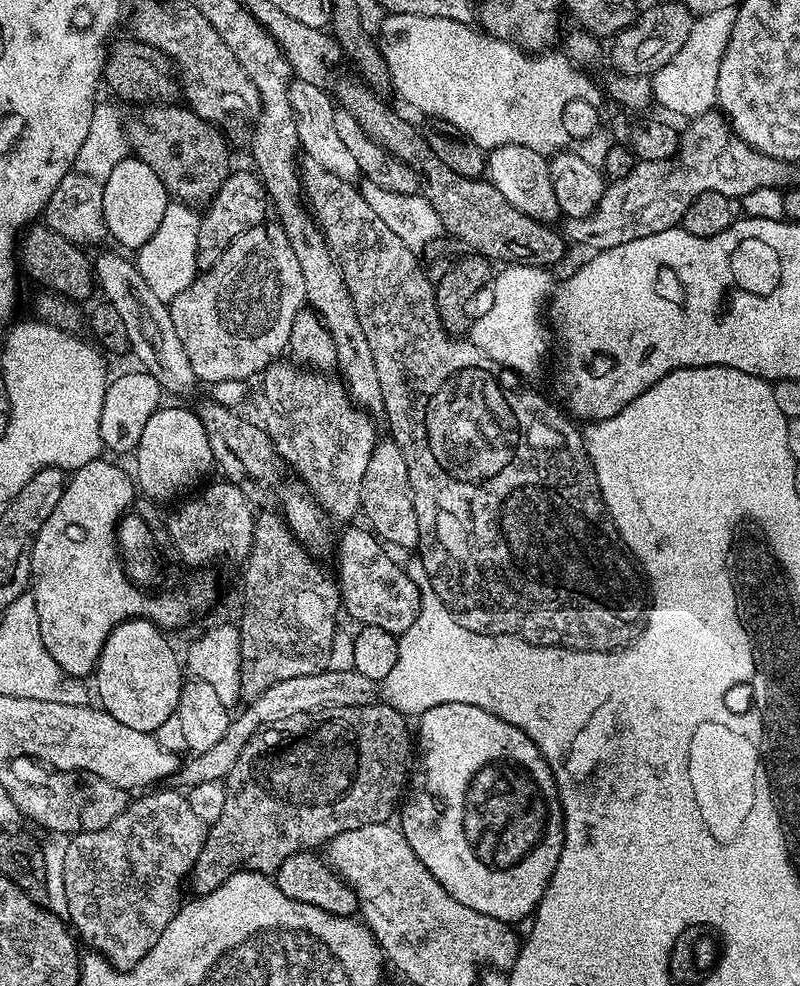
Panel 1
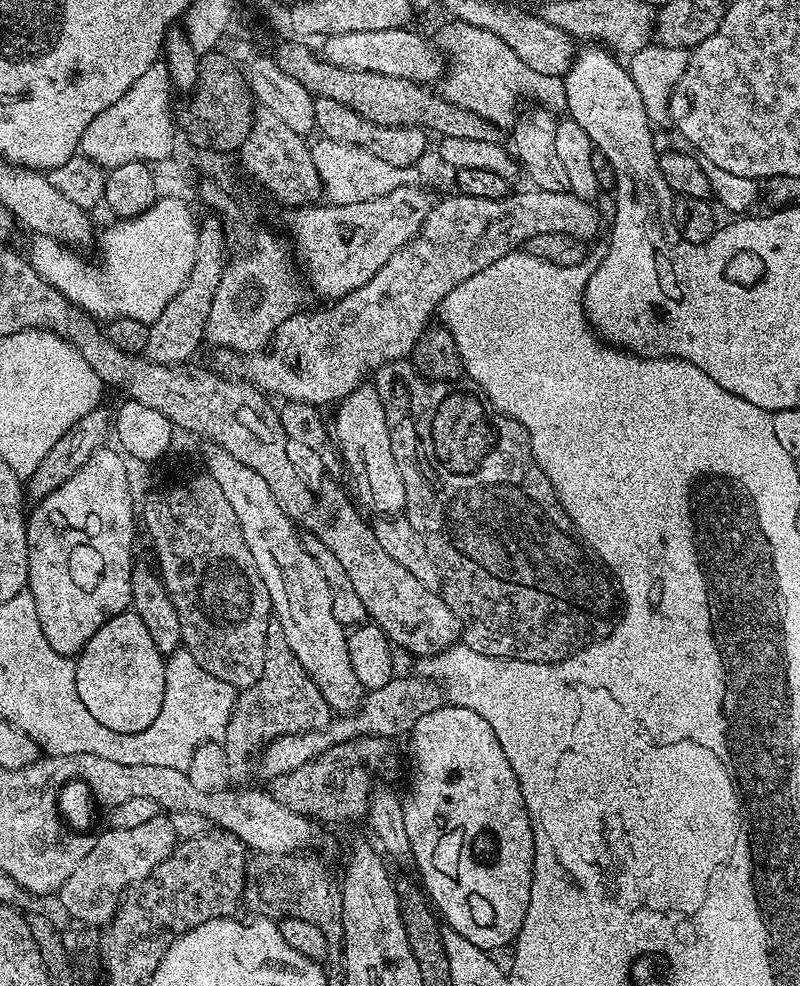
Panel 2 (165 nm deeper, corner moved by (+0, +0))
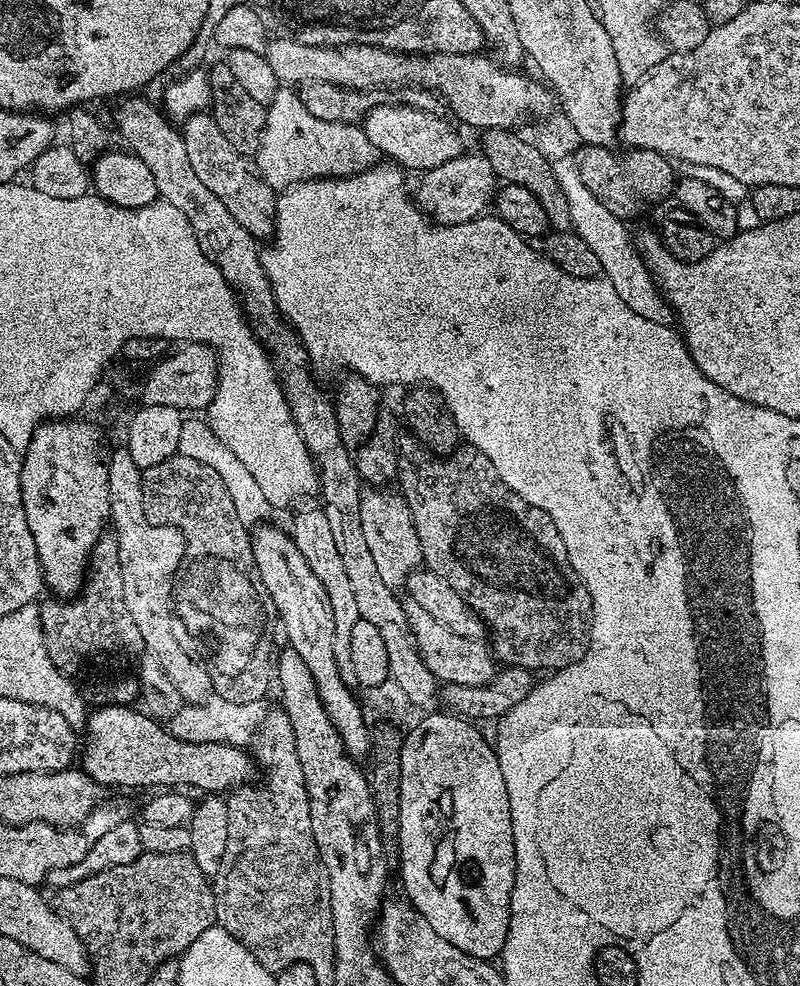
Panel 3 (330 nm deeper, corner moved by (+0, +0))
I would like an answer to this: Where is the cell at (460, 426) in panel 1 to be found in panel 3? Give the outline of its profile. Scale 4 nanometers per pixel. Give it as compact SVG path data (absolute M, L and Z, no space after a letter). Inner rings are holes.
M401 443L399 445L396 471L399 491L410 506L410 514L414 518L414 530L418 530L418 542L422 546L424 564L427 571L438 574L446 582L450 582L450 586L454 586L454 590L458 590L458 594L462 594L465 602L484 619L485 629L490 633L493 657L501 665L533 670L541 668L544 674L565 668L581 660L584 657L584 650L588 646L588 635L592 629L592 599L586 586L580 581L580 574L574 570L574 566L570 566L570 558L566 554L562 534L558 534L558 526L554 526L550 514L538 510L538 506L530 506L521 496L514 494L514 490L510 490L510 486L506 486L498 478L490 458L486 458L486 454L477 452L475 448L460 446L452 455L441 458L415 443L412 444Z

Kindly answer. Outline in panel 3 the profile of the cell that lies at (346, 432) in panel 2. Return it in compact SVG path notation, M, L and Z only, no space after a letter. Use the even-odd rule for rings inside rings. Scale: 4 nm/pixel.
M368 486L361 491L360 494L360 517L362 518L362 534L366 537L366 546L370 549L370 555L374 557L374 562L378 566L378 571L380 577L382 577L382 582L386 582L386 586L390 586L394 590L400 590L405 587L408 583L409 576L413 572L417 571L424 564L424 555L422 554L422 546L418 542L418 530L414 530L414 518L410 514L410 506L406 503L403 495L399 491L393 490L391 492L391 487L388 486Z

